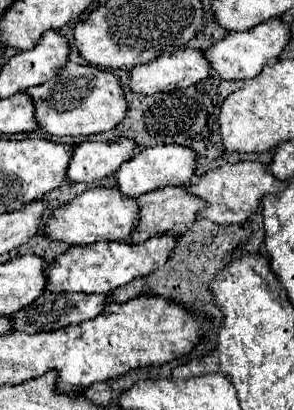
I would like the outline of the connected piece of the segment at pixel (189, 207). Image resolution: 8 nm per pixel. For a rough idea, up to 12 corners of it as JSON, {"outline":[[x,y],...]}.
{"outline":[[186,186],[138,198],[140,224],[144,242],[198,220],[206,202]]}

